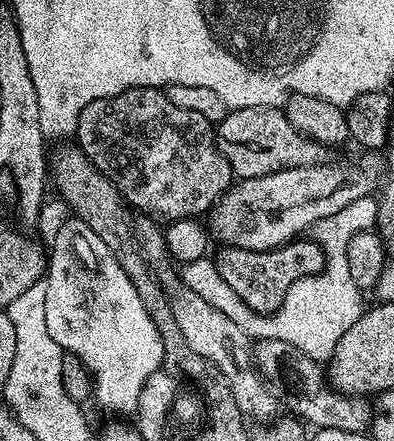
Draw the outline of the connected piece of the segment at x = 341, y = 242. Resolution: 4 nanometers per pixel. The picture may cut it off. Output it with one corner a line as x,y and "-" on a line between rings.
371,197
353,201
345,205
341,213
333,213
333,217
317,221
313,228
313,239
323,250
327,264
316,275
307,275
295,282
289,293
285,293
283,304
274,313
254,311
241,301
241,297
233,295
210,258
204,257
182,264
181,274
185,285
193,289
197,297
209,301
213,309
221,309
221,313
225,313
229,321
237,321
237,325
241,325
243,332
251,336
252,340
289,341
289,345
297,345
301,353
327,361
334,355
337,341
341,341
341,337
349,330
349,325
353,325
353,321
357,321
357,317
361,317
365,310
364,292
359,290
353,277
349,277
349,240
357,233
372,230
376,221
377,202

